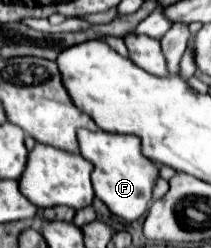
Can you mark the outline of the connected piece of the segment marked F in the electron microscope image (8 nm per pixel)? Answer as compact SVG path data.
M78 130L78 144L80 154L94 164L92 174L94 192L108 206L108 210L126 222L134 222L142 214L146 214L152 202L152 190L160 176L160 168L142 154L140 138L126 134L112 134L104 130L98 132Z

